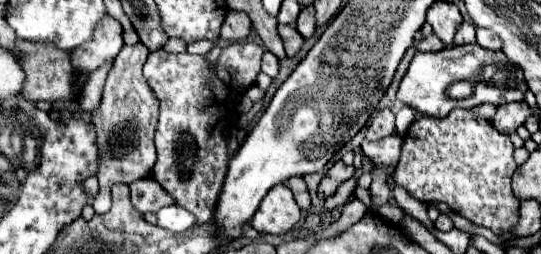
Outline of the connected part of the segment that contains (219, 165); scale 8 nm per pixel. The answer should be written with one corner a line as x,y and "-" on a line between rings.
245,41
225,47
217,65
207,65
201,55
175,55
159,49
149,53
143,67
145,81
161,101
155,131
155,179
175,197
177,205
191,211
199,223
209,223
213,217
231,159
225,143
225,129
229,129
235,121
235,101
239,97
239,89
255,83
255,77
261,71
261,57
263,47

